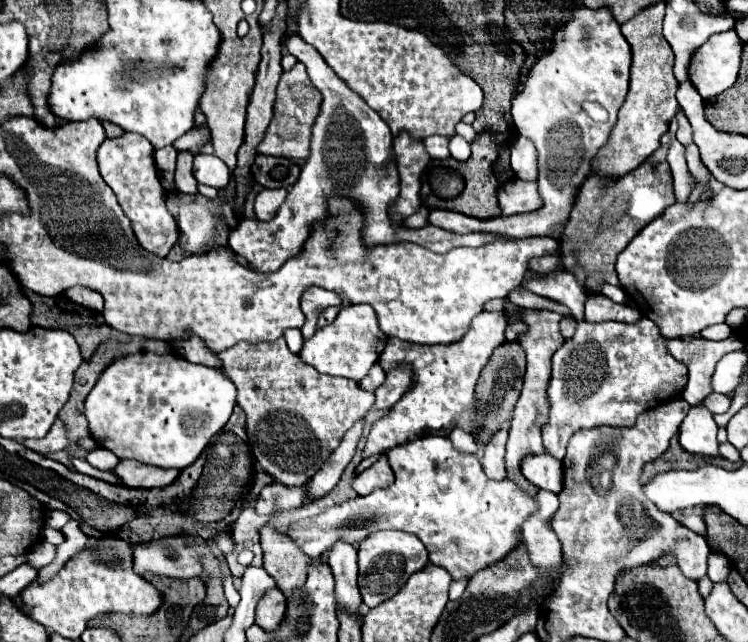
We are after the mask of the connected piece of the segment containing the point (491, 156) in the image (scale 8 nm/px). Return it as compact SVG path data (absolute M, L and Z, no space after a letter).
M478 133L476 139L472 141L472 157L468 161L460 163L456 159L444 159L444 161L438 163L442 167L458 171L464 177L464 181L466 181L464 191L458 197L454 197L454 199L440 199L430 189L426 189L426 191L420 193L424 205L458 211L458 213L464 213L464 215L470 215L470 217L476 217L476 219L500 217L500 205L498 205L498 197L496 197L496 193L498 193L498 179L494 177L494 171L492 171L492 163L496 161L496 157L498 157L496 137L492 137L492 133Z

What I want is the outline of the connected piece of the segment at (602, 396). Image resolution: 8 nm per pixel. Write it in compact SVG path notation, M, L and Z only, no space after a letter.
M566 269L554 273L530 271L524 287L536 295L558 301L572 311L578 327L576 333L554 353L552 377L548 385L548 421L542 429L544 447L556 459L564 459L568 439L584 429L598 425L630 427L636 417L654 409L662 401L670 401L686 387L688 369L676 361L668 349L660 329L642 317L636 323L586 323L582 319L584 289Z

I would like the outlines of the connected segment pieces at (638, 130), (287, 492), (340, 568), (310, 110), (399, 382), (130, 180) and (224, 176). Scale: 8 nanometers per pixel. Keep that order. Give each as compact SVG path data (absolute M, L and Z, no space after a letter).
M664 3L650 5L642 9L636 17L622 25L622 35L630 43L632 49L632 65L630 65L630 91L626 95L624 105L618 111L618 121L610 133L608 143L598 151L592 161L592 171L610 179L622 177L628 171L634 171L648 155L652 155L658 145L662 133L666 133L676 109L676 89L678 81L672 75L674 67L674 51L664 41L662 35L662 19L664 19Z
M272 483L262 487L254 509L258 515L272 515L284 509L296 509L302 505L304 499L306 499L304 487L284 487L280 483Z
M336 541L328 555L328 565L336 579L336 603L350 615L358 615L362 605L362 597L358 591L358 563L356 563L356 549L346 541Z
M296 63L296 67L284 71L278 83L278 89L276 89L274 117L272 117L272 123L270 123L262 143L258 145L258 153L308 159L312 125L320 113L320 105L322 105L322 95L318 89L314 89L314 85L312 85L302 63Z
M408 365L392 369L392 373L386 375L384 385L376 391L376 403L374 403L374 407L378 407L378 409L390 409L408 391L410 377L412 377L412 369Z
M124 133L116 139L104 139L100 149L96 151L96 161L102 179L116 193L122 211L132 221L132 229L136 233L138 243L146 251L158 257L166 257L178 239L178 229L176 219L166 209L166 191L160 187L150 141L136 133Z
M198 153L194 157L194 177L198 183L204 183L216 189L224 189L230 181L230 169L218 157Z

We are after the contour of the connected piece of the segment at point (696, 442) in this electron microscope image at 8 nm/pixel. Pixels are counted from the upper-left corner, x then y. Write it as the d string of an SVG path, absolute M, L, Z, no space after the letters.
M694 405L680 425L678 443L684 451L700 457L720 457L718 441L716 441L718 425L708 409L702 405Z

